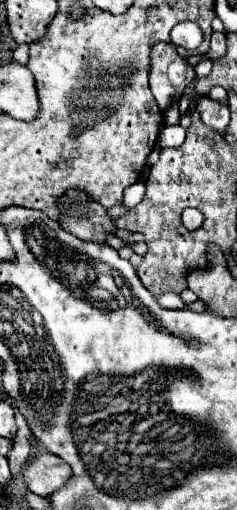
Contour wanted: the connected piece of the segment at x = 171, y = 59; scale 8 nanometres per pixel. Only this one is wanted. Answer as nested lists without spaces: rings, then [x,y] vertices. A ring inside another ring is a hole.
[[[156,43],[150,51],[150,89],[158,107],[166,111],[174,99],[180,99],[184,89],[196,77],[194,67],[182,59],[170,43]]]

